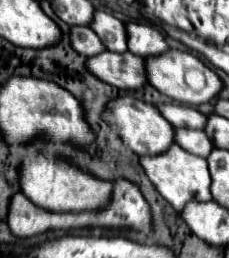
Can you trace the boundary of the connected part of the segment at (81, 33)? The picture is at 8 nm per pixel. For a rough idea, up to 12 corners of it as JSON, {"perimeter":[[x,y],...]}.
{"perimeter":[[88,27],[68,31],[70,47],[84,57],[104,51]]}

